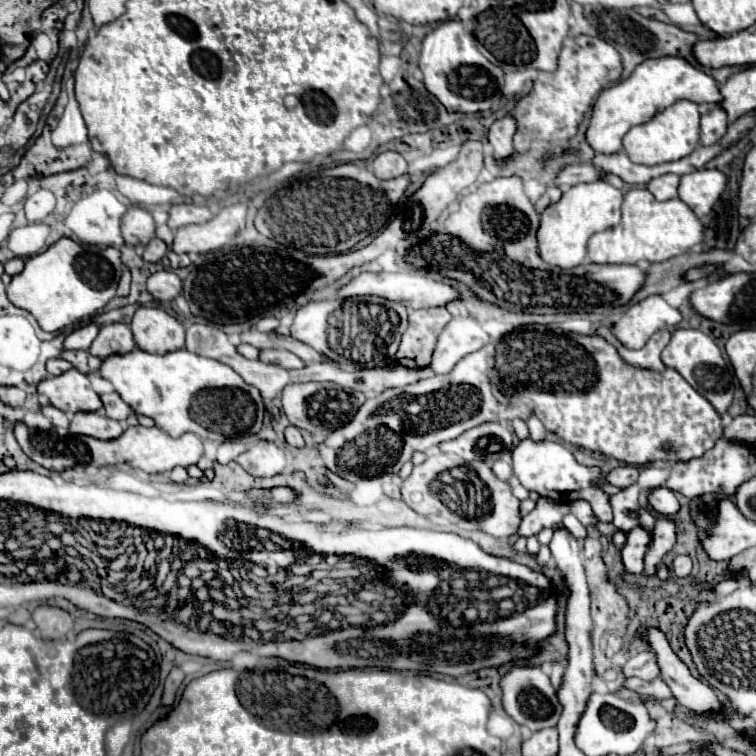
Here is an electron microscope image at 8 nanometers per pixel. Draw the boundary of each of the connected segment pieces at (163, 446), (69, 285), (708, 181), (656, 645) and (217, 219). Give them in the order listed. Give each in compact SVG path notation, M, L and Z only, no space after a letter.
M15 423L13 425L13 435L19 443L19 447L23 449L23 453L27 457L31 457L35 463L43 465L45 469L51 471L65 471L71 469L73 465L79 463L93 463L97 467L107 467L107 465L121 465L121 463L129 463L145 473L163 473L163 471L171 471L173 467L181 465L181 467L189 467L195 465L199 461L199 457L203 455L203 441L193 435L193 433L183 433L181 437L171 437L167 435L163 429L159 427L129 427L121 437L111 439L111 441L101 441L89 435L67 435L67 437L59 437L55 433L49 431L39 431L33 429L25 423Z
M61 237L47 251L25 261L23 271L13 275L7 285L7 297L15 307L29 311L43 331L59 331L103 309L107 301L115 297L121 273L121 253L115 247L99 249Z
M699 169L687 173L679 181L679 199L691 207L697 217L703 217L719 201L725 189L725 175L717 169Z
M647 627L641 639L647 643L649 651L653 651L657 657L657 667L661 671L659 677L669 685L673 697L683 707L695 713L721 711L721 703L717 701L715 691L707 683L699 681L689 673L689 669L681 663L681 659L671 651L661 629Z
M243 203L225 207L211 221L201 225L183 225L175 231L171 249L175 253L209 253L229 243L245 223L247 207Z

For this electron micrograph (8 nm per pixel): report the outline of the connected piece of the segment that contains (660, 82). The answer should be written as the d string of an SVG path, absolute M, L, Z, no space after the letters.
M679 57L647 59L631 73L631 77L611 85L609 89L603 89L603 93L593 105L585 139L595 153L615 155L623 149L621 137L631 127L651 121L657 113L661 113L663 109L671 107L681 99L687 99L693 103L719 103L723 97L719 93L717 81L711 75L687 63L685 59L679 59Z

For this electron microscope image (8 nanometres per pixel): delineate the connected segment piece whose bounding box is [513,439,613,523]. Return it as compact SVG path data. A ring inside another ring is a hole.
M525 439L513 449L513 471L527 491L537 491L541 497L549 497L557 503L571 503L583 499L593 507L593 515L599 523L613 521L613 511L609 503L611 495L607 495L601 487L597 487L605 481L601 467L581 465L567 447L553 441L535 443L531 439Z

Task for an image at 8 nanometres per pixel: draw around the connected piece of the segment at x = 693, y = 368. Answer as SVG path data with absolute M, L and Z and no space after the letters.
M675 329L671 335L669 345L663 349L661 359L667 367L675 369L695 391L699 391L715 409L719 415L727 413L727 407L733 401L733 377L731 371L721 357L719 347L713 343L709 335L705 335L699 329Z

